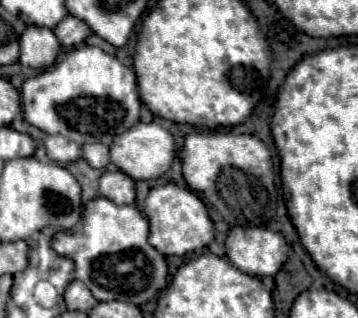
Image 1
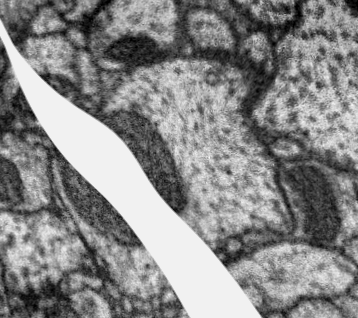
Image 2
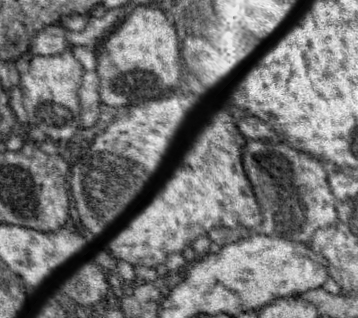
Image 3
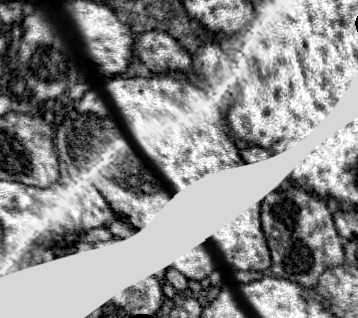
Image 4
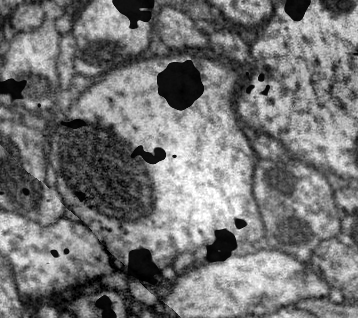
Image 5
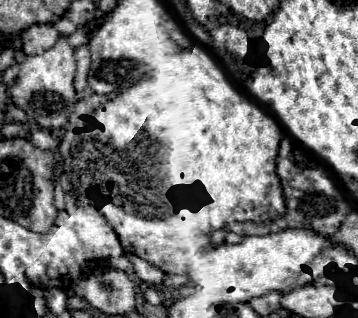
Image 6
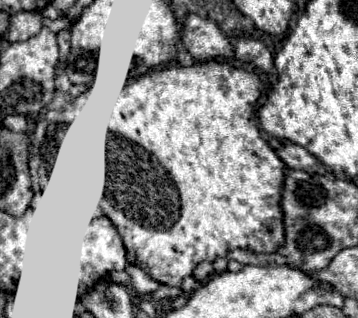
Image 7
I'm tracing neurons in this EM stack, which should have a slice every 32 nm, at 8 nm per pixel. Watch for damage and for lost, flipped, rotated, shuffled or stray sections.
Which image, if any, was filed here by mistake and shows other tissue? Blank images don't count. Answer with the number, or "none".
1

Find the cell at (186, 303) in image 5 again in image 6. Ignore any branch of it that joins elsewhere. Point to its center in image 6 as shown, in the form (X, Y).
(288, 260)

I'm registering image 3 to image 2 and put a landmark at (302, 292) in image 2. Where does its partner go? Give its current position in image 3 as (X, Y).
(275, 289)

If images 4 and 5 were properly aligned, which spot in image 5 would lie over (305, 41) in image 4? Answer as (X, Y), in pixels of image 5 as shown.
(317, 58)

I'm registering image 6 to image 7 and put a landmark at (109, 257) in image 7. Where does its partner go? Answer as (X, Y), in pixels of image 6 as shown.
(103, 243)

